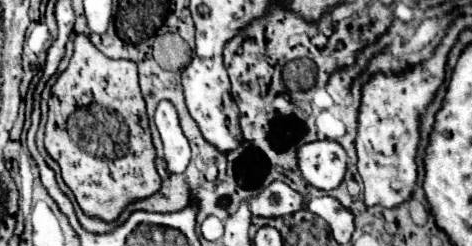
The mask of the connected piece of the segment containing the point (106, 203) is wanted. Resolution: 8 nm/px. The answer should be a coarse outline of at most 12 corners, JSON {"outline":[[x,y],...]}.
{"outline":[[75,35],[45,149],[87,217],[157,193],[137,65]]}

